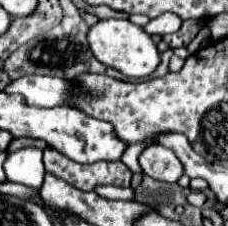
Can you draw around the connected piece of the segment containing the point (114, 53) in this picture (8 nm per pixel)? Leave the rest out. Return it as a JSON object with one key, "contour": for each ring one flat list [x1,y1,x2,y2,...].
{"contour":[[115,18,99,20,95,26,89,28,89,46,101,64,111,66,131,78,149,76,161,62,161,54,151,36,143,28,131,24,129,20,115,20]]}

